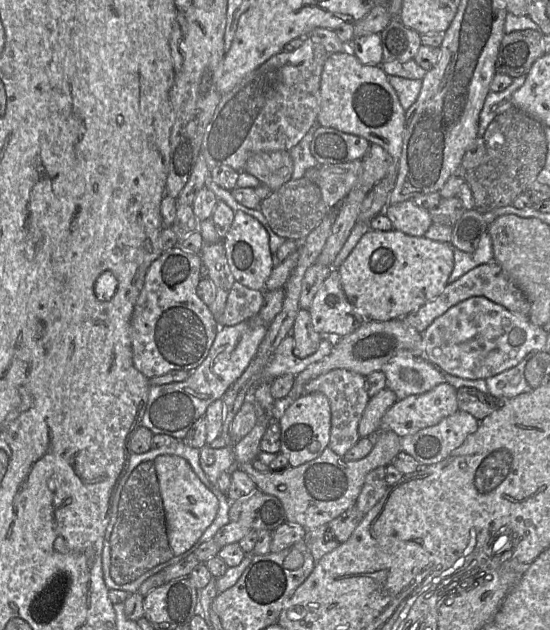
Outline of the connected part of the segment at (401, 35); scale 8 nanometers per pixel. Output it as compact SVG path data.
M392 18L379 35L382 62L407 62L414 59L421 46L420 34L404 26L398 18Z

